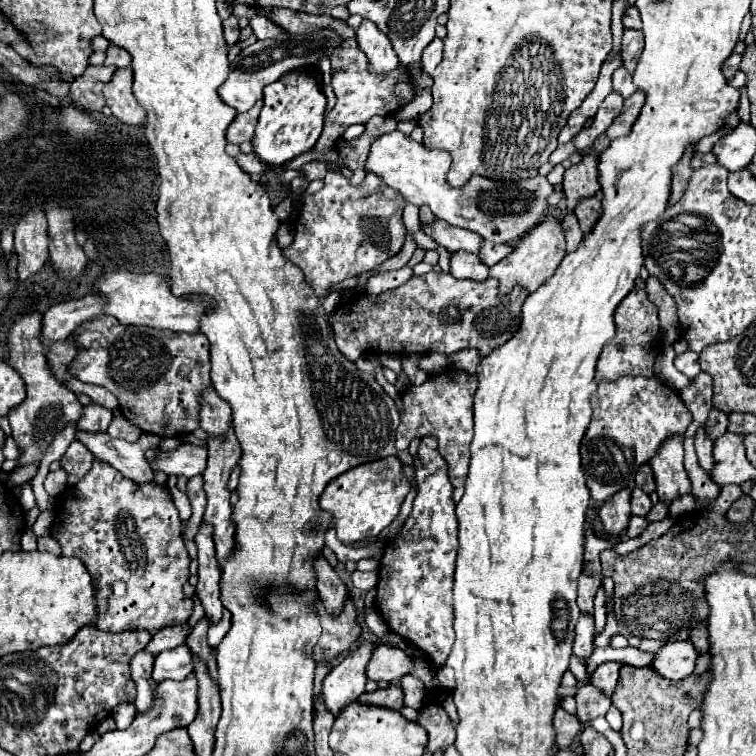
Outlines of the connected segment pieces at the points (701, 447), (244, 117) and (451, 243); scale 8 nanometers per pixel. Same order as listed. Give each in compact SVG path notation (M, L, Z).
M700 425L700 429L696 431L696 439L694 439L694 445L696 445L696 453L698 453L698 461L700 461L700 467L704 471L712 471L714 467L714 459L712 459L712 439L706 435L704 431L704 425Z
M256 101L256 105L250 111L236 115L236 119L230 123L230 129L226 131L228 143L240 145L242 141L252 141L260 109L262 109L262 101Z
M434 219L428 225L422 225L422 231L426 235L430 235L438 245L442 245L444 249L448 249L450 253L454 251L470 251L470 253L478 253L482 237L468 231L468 229L458 229L454 225L448 225L446 221Z

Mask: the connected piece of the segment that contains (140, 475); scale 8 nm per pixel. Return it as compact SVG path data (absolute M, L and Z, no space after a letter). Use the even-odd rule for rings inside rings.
M76 431L76 439L86 449L90 449L90 453L94 453L94 457L110 463L124 477L128 477L136 483L150 483L154 479L154 473L144 457L144 453L148 449L158 447L158 441L160 441L158 435L142 433L142 437L136 443L128 443L124 439L112 439L108 433Z

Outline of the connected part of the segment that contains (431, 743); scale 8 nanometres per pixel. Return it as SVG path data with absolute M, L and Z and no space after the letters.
M432 699L430 703L426 703L420 711L420 719L418 723L428 731L428 751L438 751L438 749L446 749L448 745L454 743L456 739L456 731L452 727L452 721L448 717L448 713L440 707L438 699Z

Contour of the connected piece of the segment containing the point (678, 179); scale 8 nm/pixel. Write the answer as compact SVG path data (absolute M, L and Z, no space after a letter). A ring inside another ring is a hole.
M688 149L688 153L684 153L684 157L676 163L676 169L672 169L672 197L670 197L670 205L676 205L680 201L680 197L684 195L692 169L690 169L690 159L692 159L694 149Z

